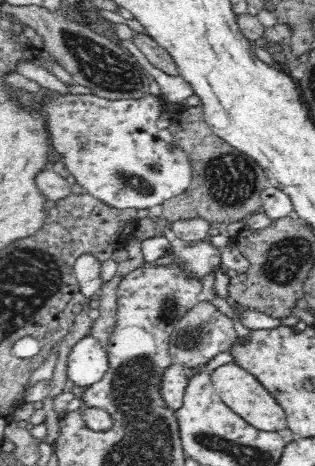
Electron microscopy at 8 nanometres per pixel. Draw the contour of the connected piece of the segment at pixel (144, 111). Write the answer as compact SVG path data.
M51 91L50 97L43 98L44 107L43 112L47 114L49 131L51 134L51 143L53 144L53 148L57 153L63 154L63 163L69 170L70 174L76 178L76 181L86 190L87 194L90 194L93 198L102 201L102 203L106 206L110 206L114 210L146 210L166 204L166 202L174 201L176 198L180 197L180 194L184 194L184 192L188 192L190 190L190 186L192 186L193 176L193 168L192 161L190 160L189 154L178 144L172 146L170 142L166 142L166 140L160 139L156 134L155 121L160 112L163 111L162 104L158 97L148 96L141 98L140 100L130 100L130 99L122 99L122 100L108 100L107 98L102 98L101 96L94 94L81 94L76 95L69 93L68 95L60 95L56 92Z

